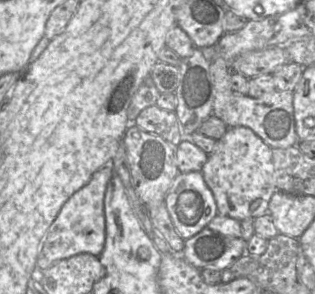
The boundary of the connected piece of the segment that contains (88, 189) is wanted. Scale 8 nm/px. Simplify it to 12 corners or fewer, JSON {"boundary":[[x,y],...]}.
{"boundary":[[104,165],[64,203],[40,246],[37,269],[106,240]]}

